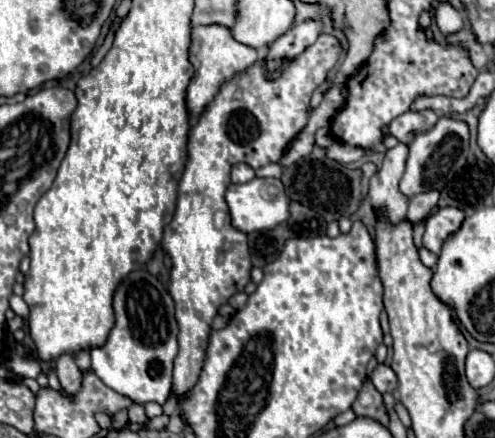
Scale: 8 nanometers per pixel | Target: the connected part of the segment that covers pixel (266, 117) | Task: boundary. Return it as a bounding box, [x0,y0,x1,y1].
[159,34,341,398]

